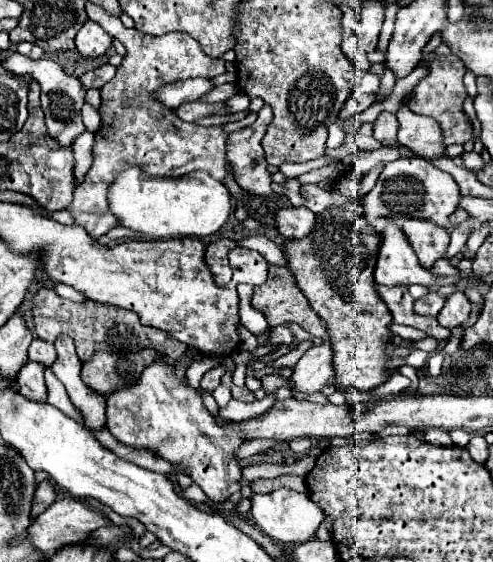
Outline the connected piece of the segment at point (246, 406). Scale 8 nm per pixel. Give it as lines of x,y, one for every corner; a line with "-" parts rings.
269,395
269,397
265,397
261,401
253,401
253,403
231,399
223,409
219,409
215,413
215,417
223,419
223,421
245,421
245,419
263,415
267,409
273,407
273,403
275,403
275,395

